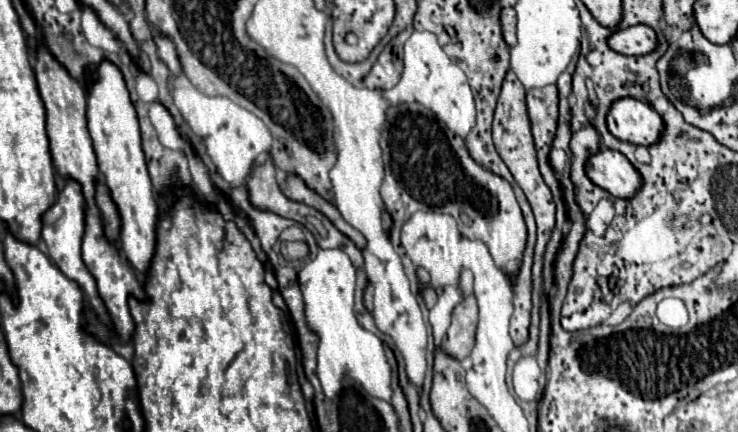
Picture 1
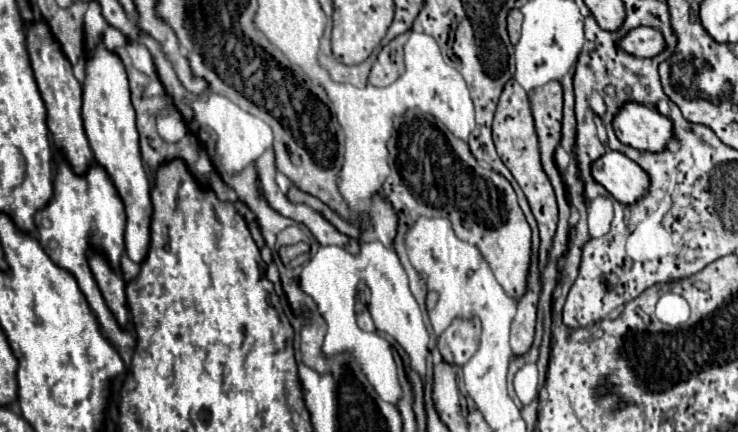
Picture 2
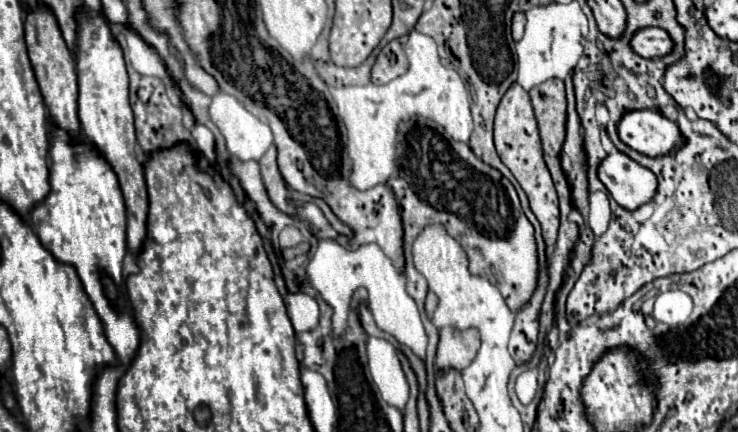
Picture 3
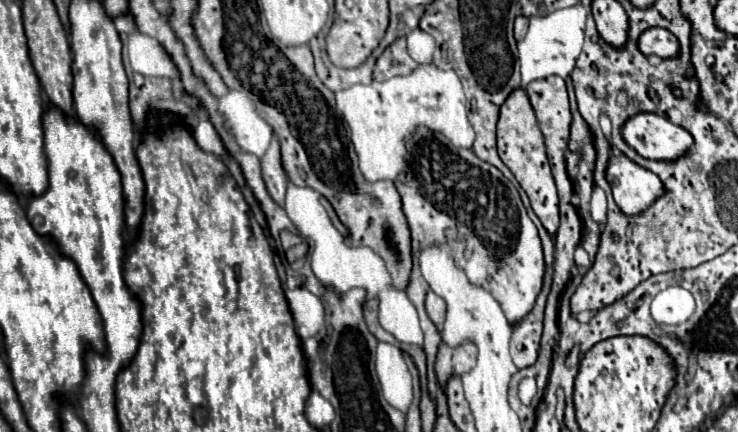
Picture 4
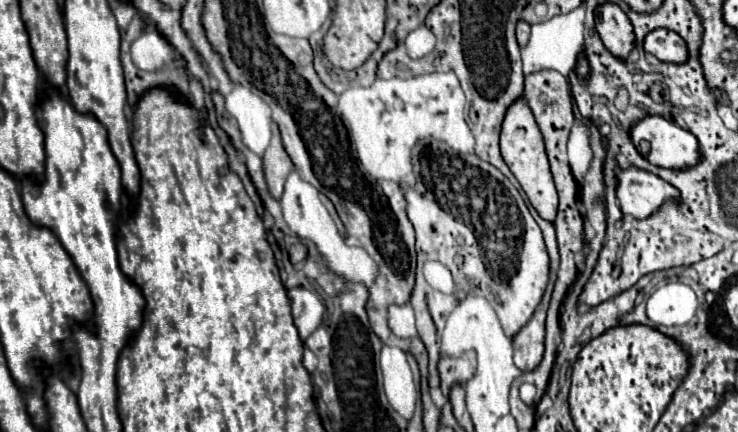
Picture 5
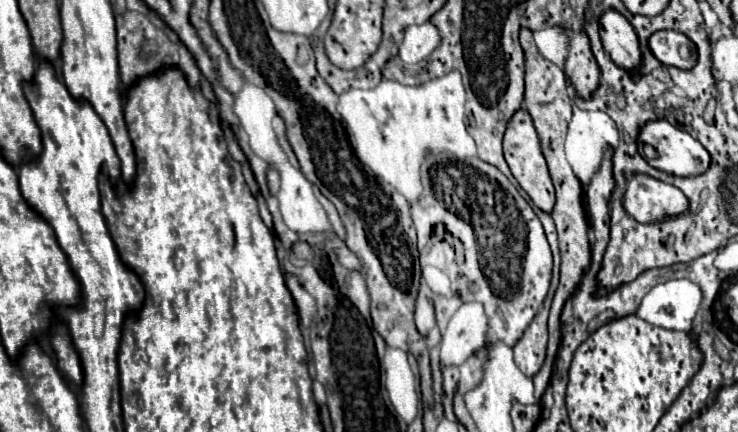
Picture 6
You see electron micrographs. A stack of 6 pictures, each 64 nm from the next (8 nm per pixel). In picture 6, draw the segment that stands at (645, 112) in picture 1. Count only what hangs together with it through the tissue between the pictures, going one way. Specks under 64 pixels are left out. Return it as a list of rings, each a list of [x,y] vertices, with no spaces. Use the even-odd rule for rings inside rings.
[[[668,120],[646,122],[638,132],[638,144],[640,146],[650,144],[654,148],[656,156],[648,158],[650,166],[664,170],[668,174],[674,174],[674,176],[694,176],[694,174],[706,172],[706,168],[710,164],[710,154],[706,152],[706,148],[690,132],[684,132],[680,126],[670,124]]]

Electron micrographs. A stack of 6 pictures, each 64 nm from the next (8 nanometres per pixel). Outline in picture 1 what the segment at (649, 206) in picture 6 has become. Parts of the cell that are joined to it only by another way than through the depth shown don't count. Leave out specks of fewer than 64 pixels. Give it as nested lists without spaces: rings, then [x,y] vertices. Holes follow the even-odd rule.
[[[598,150],[586,162],[588,178],[616,198],[630,198],[640,188],[640,174],[616,150]]]

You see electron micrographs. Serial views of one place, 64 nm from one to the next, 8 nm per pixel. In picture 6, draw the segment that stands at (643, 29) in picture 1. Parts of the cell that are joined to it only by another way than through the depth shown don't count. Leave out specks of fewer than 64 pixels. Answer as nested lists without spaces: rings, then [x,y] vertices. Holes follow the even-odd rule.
[[[676,30],[654,32],[648,40],[648,46],[662,64],[688,70],[696,62],[696,48],[692,48],[692,42]]]

